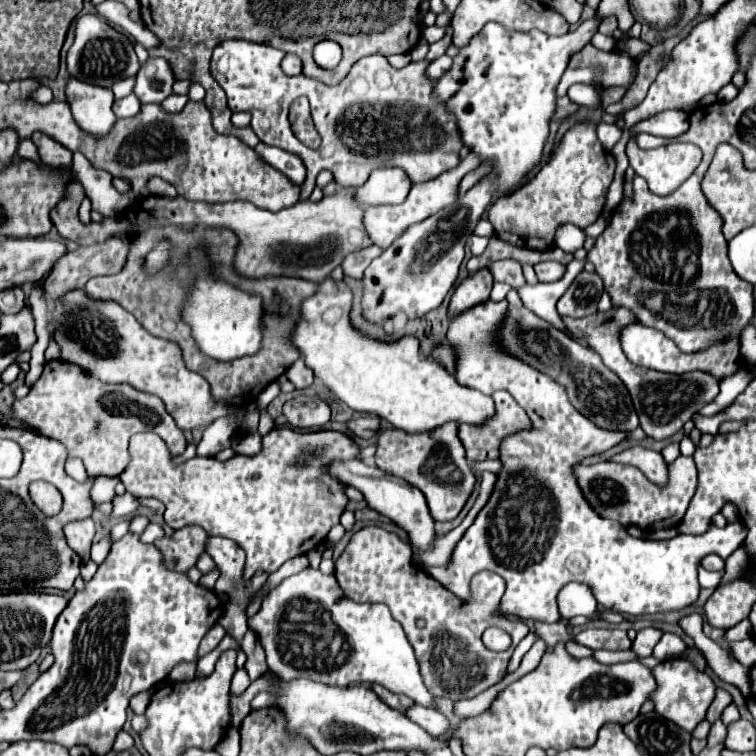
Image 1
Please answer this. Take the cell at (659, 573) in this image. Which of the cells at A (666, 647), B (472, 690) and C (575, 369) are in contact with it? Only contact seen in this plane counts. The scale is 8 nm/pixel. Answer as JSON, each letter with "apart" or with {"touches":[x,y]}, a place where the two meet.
{"A":"apart","B":{"touches":[471,591]},"C":{"touches":[550,377]}}

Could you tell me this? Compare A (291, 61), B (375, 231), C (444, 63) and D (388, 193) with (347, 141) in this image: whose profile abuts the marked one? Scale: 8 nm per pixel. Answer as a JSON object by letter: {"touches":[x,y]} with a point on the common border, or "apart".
{"A":{"touches":[282,68]},"B":{"touches":[438,174]},"C":{"touches":[426,74]},"D":{"touches":[385,166]}}

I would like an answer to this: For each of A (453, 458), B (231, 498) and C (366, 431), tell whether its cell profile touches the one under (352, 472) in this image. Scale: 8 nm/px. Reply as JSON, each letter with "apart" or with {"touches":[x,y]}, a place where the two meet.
{"A":{"touches":[408,483]},"B":{"touches":[331,475]},"C":"apart"}

